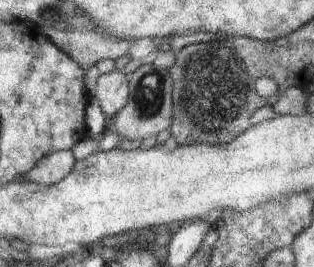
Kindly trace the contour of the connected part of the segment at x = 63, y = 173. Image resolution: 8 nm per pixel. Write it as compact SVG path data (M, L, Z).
M60 151L38 161L31 171L19 176L17 180L30 181L45 187L57 185L68 176L68 173L71 173L75 164L76 160L71 151Z

